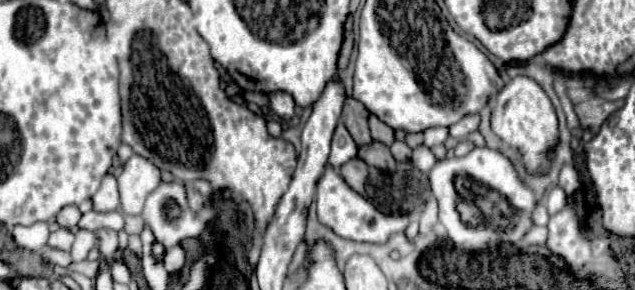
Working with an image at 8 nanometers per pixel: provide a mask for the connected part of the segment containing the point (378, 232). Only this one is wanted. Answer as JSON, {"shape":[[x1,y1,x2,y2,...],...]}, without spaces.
{"shape":[[325,169,323,177,317,183,317,215,319,221,327,227,331,227,339,237,351,239,351,241,363,241,363,243,387,243,389,237,395,233,403,233,409,227,407,215,385,215,377,207,373,207,371,201,357,195,337,171]]}

